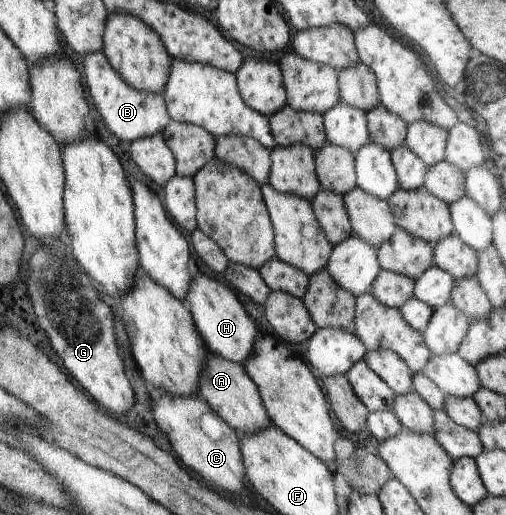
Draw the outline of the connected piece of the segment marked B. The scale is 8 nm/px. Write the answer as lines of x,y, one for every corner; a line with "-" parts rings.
103,51
90,52
85,55
83,62
85,82
91,92
93,102
103,116
107,128
125,142
152,134
162,133
168,126
170,116
166,109
166,102
162,93
140,91
125,82
114,68
111,68

